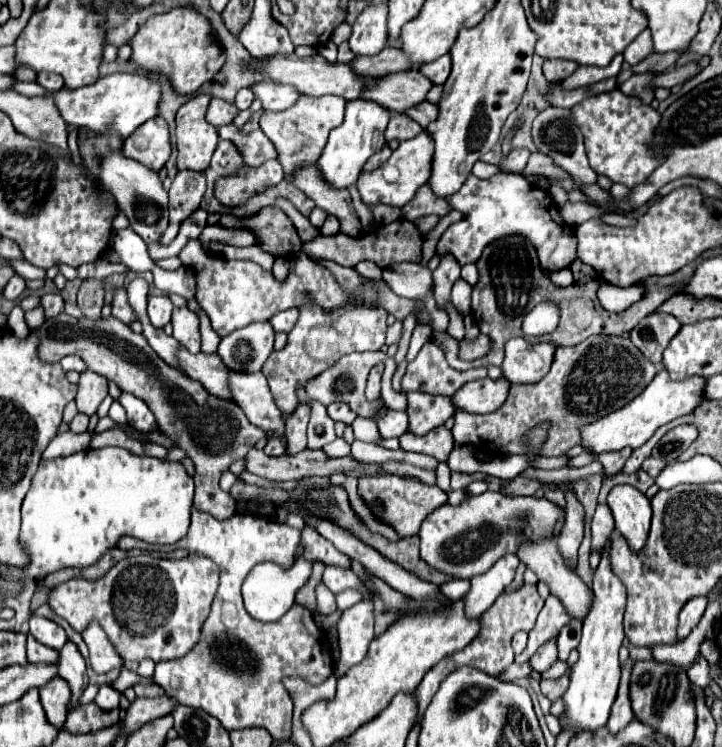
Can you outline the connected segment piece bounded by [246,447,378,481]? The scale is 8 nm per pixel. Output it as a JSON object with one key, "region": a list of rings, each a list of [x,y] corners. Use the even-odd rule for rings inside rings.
{"region":[[[252,447],[246,455],[246,471],[270,481],[288,481],[288,479],[302,479],[314,475],[330,477],[342,469],[354,469],[366,475],[378,475],[378,465],[360,465],[350,455],[342,459],[328,459],[320,449],[318,451],[304,449],[294,457],[292,455],[268,457]]]}

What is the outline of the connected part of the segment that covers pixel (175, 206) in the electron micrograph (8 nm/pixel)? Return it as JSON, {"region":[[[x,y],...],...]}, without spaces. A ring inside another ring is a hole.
{"region":[[[178,171],[168,191],[170,193],[170,225],[160,239],[162,245],[170,245],[174,237],[178,235],[180,223],[198,209],[204,197],[204,189],[206,189],[206,179],[202,173]]]}

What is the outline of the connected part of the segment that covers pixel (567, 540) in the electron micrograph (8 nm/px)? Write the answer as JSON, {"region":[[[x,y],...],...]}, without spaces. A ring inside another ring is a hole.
{"region":[[[566,493],[566,523],[562,535],[558,537],[558,549],[570,569],[576,567],[576,551],[582,537],[584,537],[584,509],[576,501],[576,497],[572,497],[572,493]]]}

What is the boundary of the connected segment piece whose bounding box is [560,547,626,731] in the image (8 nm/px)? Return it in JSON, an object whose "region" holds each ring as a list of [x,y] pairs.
{"region":[[[610,547],[604,549],[600,565],[594,573],[594,603],[590,613],[584,619],[582,627],[582,641],[578,645],[580,659],[578,663],[570,669],[570,687],[564,693],[566,701],[566,713],[560,717],[562,727],[580,727],[586,731],[598,729],[606,725],[610,707],[616,699],[618,693],[618,683],[620,683],[620,661],[618,661],[618,649],[624,641],[624,629],[622,629],[622,615],[626,607],[626,587],[624,583],[612,573],[610,567]]]}

